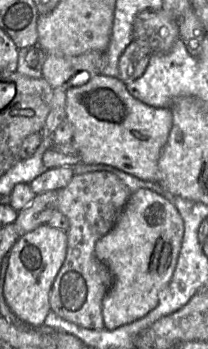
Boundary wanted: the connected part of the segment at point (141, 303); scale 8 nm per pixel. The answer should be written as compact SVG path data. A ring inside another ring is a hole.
M148 189L132 192L114 227L99 239L94 248L96 257L109 267L113 284L103 299L104 328L114 330L148 314L158 303L161 290L169 283L181 249L184 221L175 205L166 197Z

